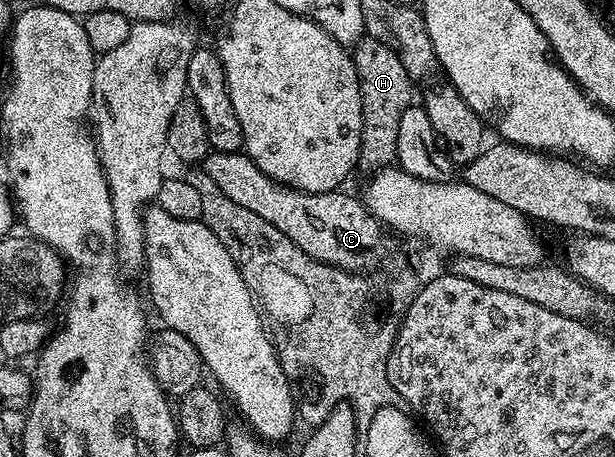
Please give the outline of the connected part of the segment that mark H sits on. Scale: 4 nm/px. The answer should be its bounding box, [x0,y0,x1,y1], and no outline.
[352,38,414,174]

